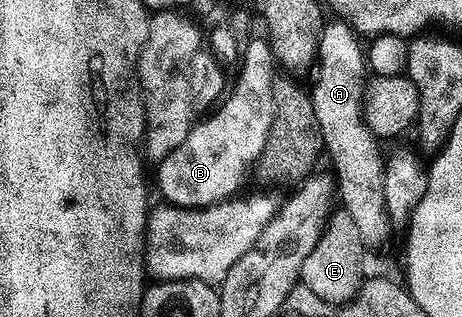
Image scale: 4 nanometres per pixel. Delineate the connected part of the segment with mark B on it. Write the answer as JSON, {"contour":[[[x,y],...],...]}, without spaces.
{"contour":[[[265,38],[254,39],[241,52],[242,72],[238,84],[229,91],[216,109],[211,110],[176,145],[176,149],[161,156],[158,167],[158,187],[167,204],[181,209],[203,209],[214,203],[235,198],[246,183],[254,162],[263,158],[270,130],[274,127],[272,81],[276,74],[273,49]]]}

